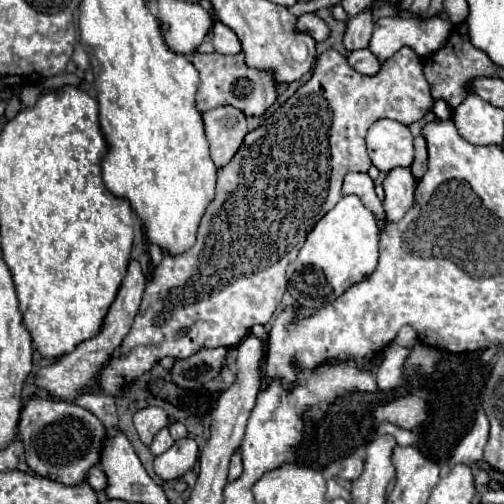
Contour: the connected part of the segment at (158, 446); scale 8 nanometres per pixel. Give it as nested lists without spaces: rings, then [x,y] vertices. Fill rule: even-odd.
[[[162,428],[162,430],[154,436],[154,440],[152,440],[152,444],[150,444],[148,448],[150,448],[150,452],[152,452],[154,456],[160,456],[160,454],[166,452],[172,444],[174,444],[174,440],[172,440],[168,428]]]

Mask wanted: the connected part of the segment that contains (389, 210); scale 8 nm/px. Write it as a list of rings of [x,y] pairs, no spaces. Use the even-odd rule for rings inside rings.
[[[396,168],[386,174],[382,186],[386,192],[384,210],[390,222],[398,222],[410,210],[414,202],[416,184],[418,180],[414,178],[410,168]]]

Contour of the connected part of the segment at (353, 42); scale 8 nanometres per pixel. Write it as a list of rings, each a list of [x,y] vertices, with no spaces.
[[[362,10],[360,14],[348,18],[348,28],[346,28],[346,36],[344,36],[344,46],[352,52],[352,50],[360,50],[360,48],[368,48],[370,36],[372,36],[372,12]]]

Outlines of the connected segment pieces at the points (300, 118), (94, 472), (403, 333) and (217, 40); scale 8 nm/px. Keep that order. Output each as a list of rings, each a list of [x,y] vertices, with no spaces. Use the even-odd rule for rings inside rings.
[[[408,46],[400,48],[392,58],[382,62],[380,74],[374,76],[364,76],[352,70],[346,58],[336,50],[320,54],[312,70],[312,78],[300,86],[270,118],[266,118],[262,126],[248,132],[228,166],[218,170],[216,198],[204,212],[196,244],[178,256],[164,254],[156,266],[146,284],[146,292],[130,332],[96,378],[98,392],[124,396],[126,386],[150,372],[162,358],[170,356],[180,360],[202,348],[232,348],[246,338],[254,324],[266,324],[286,292],[284,274],[288,262],[296,258],[314,224],[342,198],[340,188],[344,176],[348,172],[368,172],[372,166],[364,144],[366,130],[380,118],[396,118],[402,124],[412,124],[424,118],[432,106],[430,84],[422,72],[422,58]],[[172,300],[190,302],[172,306]]]
[[[94,466],[86,478],[86,482],[96,490],[96,492],[102,492],[106,486],[108,486],[108,478],[104,474],[104,470],[100,470],[100,466]]]
[[[402,326],[402,328],[398,330],[394,342],[400,344],[400,346],[410,346],[410,348],[412,348],[412,346],[418,342],[418,336],[416,336],[416,332],[414,332],[410,326]]]
[[[216,22],[212,28],[212,44],[218,54],[238,54],[242,50],[238,36],[222,22]]]

